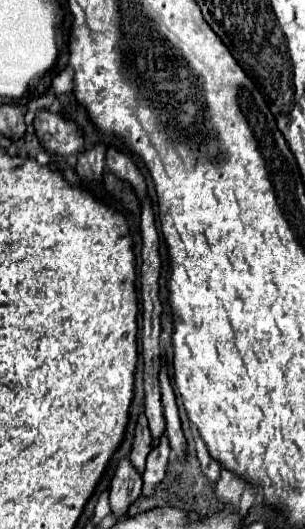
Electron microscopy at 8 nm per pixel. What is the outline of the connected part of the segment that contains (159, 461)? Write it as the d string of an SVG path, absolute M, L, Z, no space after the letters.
M163 434L159 438L159 444L153 446L147 456L147 464L145 464L145 472L143 472L143 496L153 496L155 490L159 488L159 484L165 480L169 452L171 452L169 440Z

